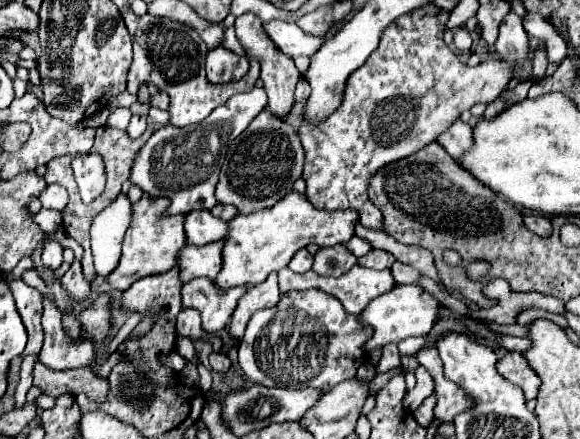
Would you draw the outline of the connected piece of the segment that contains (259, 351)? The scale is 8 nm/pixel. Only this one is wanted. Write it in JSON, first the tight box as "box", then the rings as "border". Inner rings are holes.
{"box":[239,290,371,392],"border":[[[293,290],[289,294],[283,294],[277,306],[253,314],[239,346],[239,366],[249,380],[261,386],[277,386],[289,390],[313,386],[323,392],[329,392],[335,384],[355,378],[357,368],[365,362],[365,354],[361,346],[369,336],[371,336],[371,328],[361,326],[357,322],[357,316],[347,314],[337,298],[321,290],[299,290],[299,292]]]}

